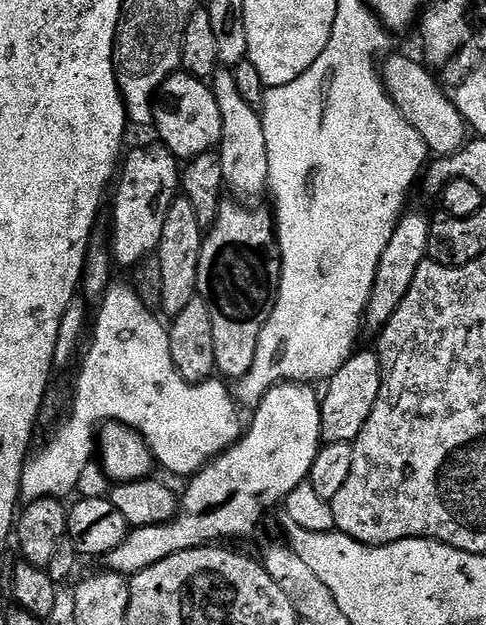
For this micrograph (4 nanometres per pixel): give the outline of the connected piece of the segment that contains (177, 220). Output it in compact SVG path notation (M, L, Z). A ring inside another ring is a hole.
M185 197L175 198L168 209L168 217L164 221L164 233L158 242L156 260L158 259L158 279L162 282L162 307L170 317L178 315L188 301L198 295L198 266L204 228L196 217L196 210Z

